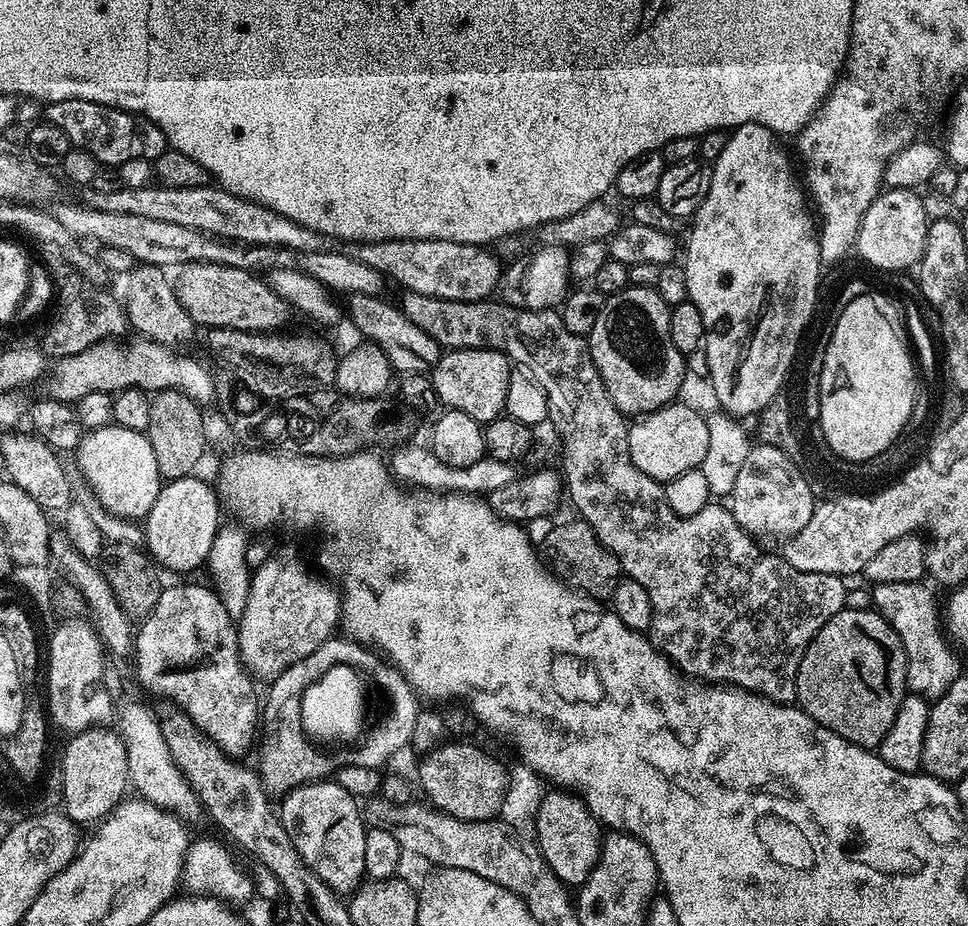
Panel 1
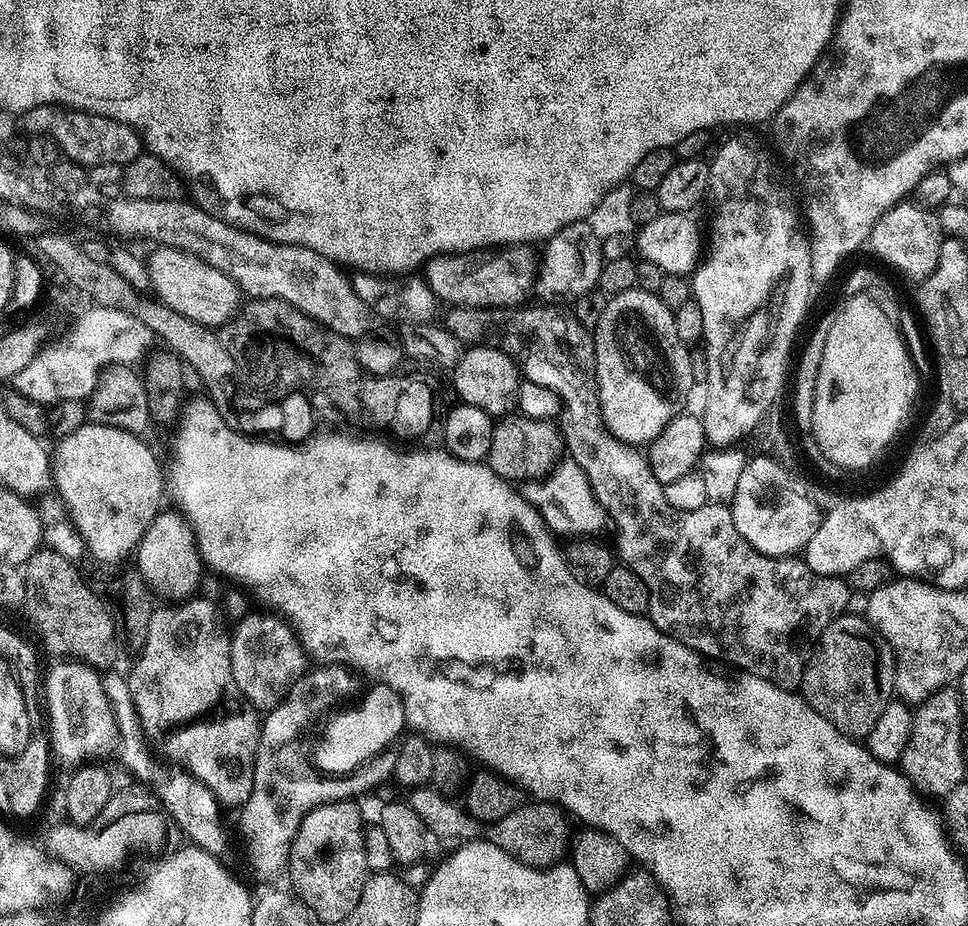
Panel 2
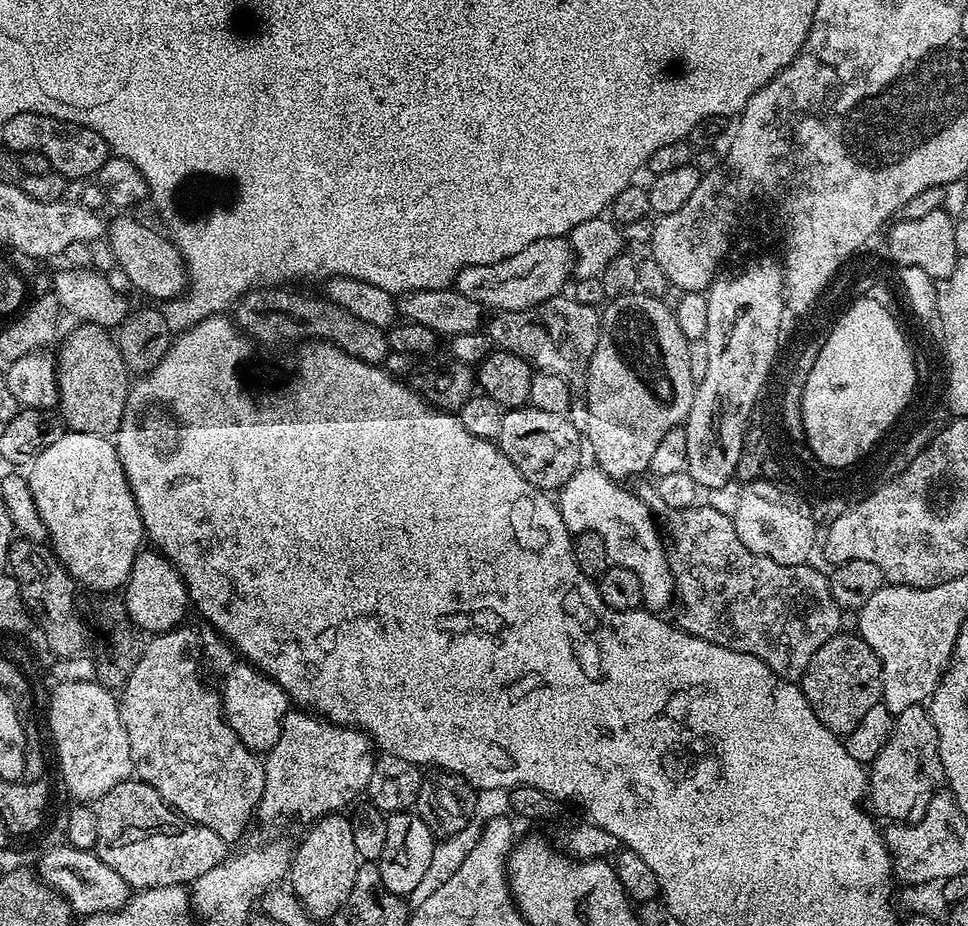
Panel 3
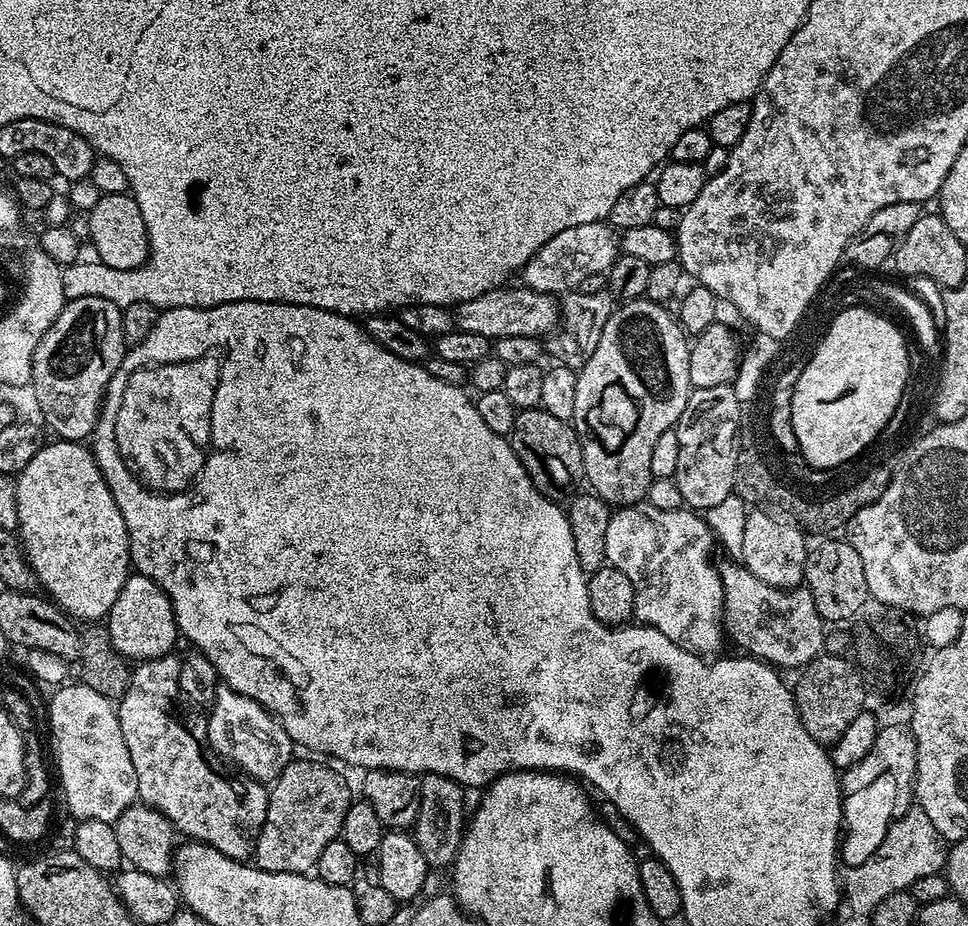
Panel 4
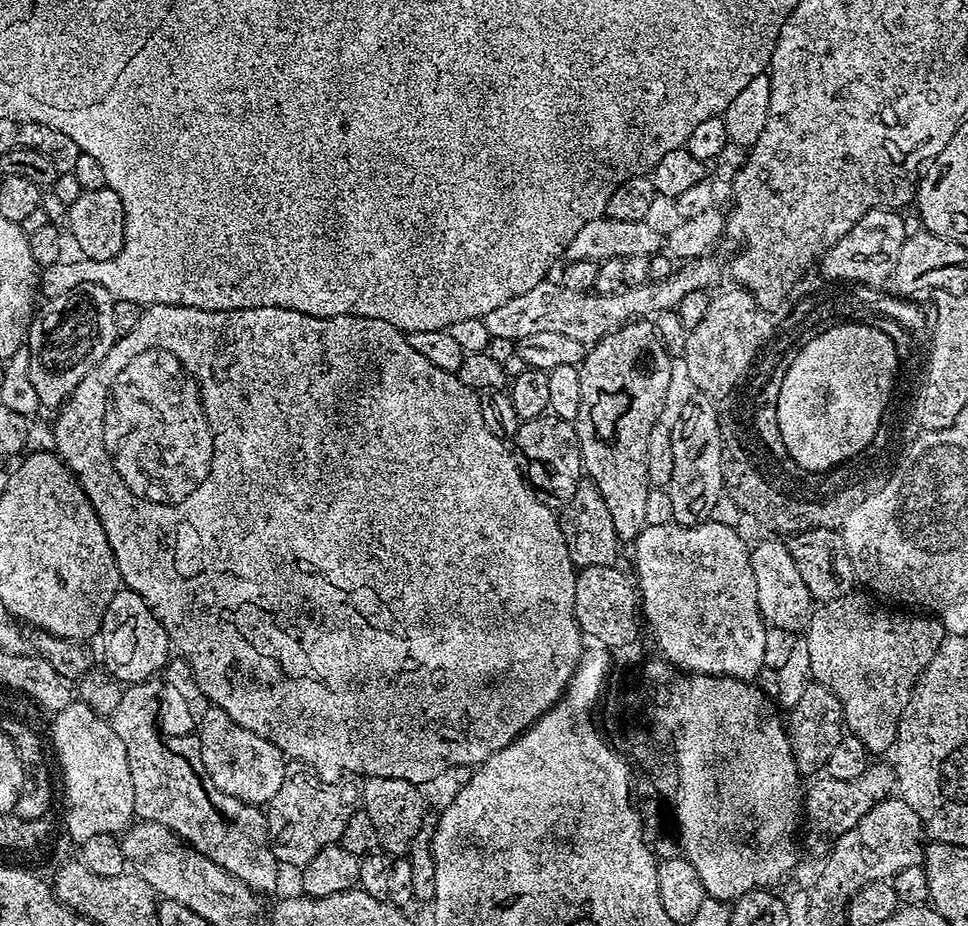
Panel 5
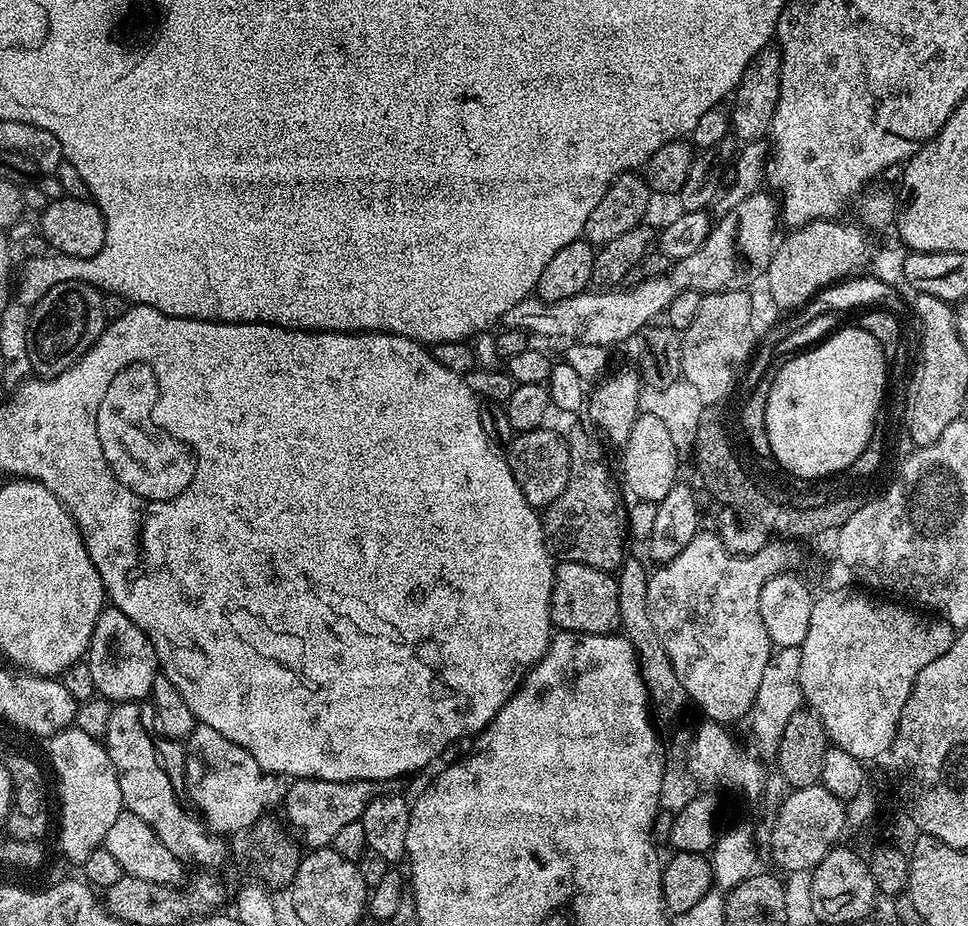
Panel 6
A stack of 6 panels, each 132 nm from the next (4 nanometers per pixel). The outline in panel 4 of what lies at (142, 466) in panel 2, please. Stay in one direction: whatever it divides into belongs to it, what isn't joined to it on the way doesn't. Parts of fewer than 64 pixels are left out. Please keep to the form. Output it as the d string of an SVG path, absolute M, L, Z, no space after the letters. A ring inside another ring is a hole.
M56 438L53 441L53 444L52 441L45 443L15 477L20 546L37 585L45 588L43 591L61 612L76 622L100 622L107 617L114 606L114 598L118 598L130 575L128 531L102 470L96 465L93 449L84 448L88 446L74 440Z

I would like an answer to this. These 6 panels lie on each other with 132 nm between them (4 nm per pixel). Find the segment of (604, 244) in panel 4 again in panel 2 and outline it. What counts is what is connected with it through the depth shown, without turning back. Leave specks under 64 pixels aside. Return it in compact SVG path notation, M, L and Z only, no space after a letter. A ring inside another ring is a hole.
M515 245L501 249L480 261L477 251L463 253L445 253L433 257L425 265L424 278L439 299L450 306L468 308L511 308L523 305L536 283L539 269L538 254L531 245ZM500 252L500 253L499 253ZM494 255L494 256L492 256Z

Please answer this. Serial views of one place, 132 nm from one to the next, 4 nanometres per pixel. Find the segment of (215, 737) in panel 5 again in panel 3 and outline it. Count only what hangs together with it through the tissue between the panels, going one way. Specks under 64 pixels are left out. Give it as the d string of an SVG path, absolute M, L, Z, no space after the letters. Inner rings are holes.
M238 662L222 678L222 703L224 719L238 734L240 741L254 753L266 754L278 742L285 714L290 710L288 693L265 676L259 668L247 662Z

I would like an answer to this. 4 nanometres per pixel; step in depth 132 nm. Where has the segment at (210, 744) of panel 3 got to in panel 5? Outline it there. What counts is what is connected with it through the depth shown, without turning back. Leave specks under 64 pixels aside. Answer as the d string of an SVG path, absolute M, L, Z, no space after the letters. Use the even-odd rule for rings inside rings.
M159 679L143 680L124 688L122 702L118 702L118 710L110 717L114 734L122 738L122 746L126 746L126 762L130 762L130 779L134 785L134 810L140 820L149 820L158 826L166 826L183 840L191 844L210 862L222 866L226 874L232 874L238 882L250 886L257 894L272 892L280 884L282 865L276 859L272 843L268 840L268 817L255 804L247 804L233 796L227 796L210 782L206 770L202 766L200 741L195 735L172 736L167 740L156 725L156 707L160 704L162 684Z

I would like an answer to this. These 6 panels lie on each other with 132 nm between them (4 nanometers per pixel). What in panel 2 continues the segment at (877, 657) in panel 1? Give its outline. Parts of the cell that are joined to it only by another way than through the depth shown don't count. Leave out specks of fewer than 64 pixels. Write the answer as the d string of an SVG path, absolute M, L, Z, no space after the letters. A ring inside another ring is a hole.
M845 614L832 620L822 630L799 686L804 701L826 718L843 736L860 742L868 737L878 722L886 703L880 672L876 669L876 648L884 648L883 637L863 615Z

